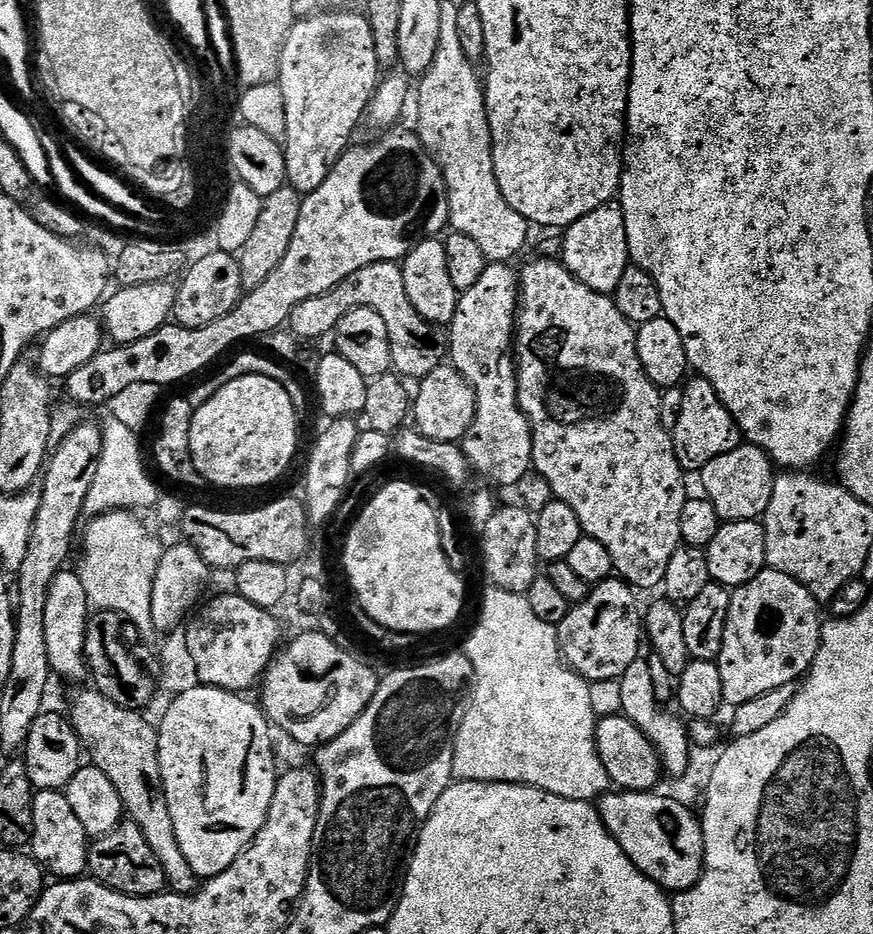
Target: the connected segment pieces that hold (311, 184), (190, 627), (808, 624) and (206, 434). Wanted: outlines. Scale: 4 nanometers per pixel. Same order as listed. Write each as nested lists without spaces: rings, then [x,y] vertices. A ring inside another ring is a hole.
[[[323,10],[297,19],[280,51],[278,83],[286,102],[286,134],[282,141],[287,183],[301,194],[318,190],[330,170],[349,147],[352,131],[365,119],[368,104],[382,80],[382,65],[376,57],[376,43],[367,15],[359,11]]]
[[[238,594],[217,595],[186,624],[196,680],[209,688],[244,694],[247,688],[255,684],[257,687],[263,681],[264,673],[276,659],[282,647],[280,624],[272,617],[275,615],[269,609],[254,606],[254,602],[246,602],[246,598]]]
[[[765,567],[750,582],[732,592],[726,634],[718,665],[723,703],[735,706],[762,698],[778,686],[796,684],[811,668],[820,645],[821,601],[789,574]]]
[[[247,374],[230,382],[228,385],[222,386],[218,393],[210,397],[209,400],[203,401],[197,407],[196,413],[190,424],[190,432],[188,436],[189,446],[188,454],[192,457],[193,466],[203,476],[203,479],[209,484],[217,484],[220,488],[264,488],[267,484],[272,484],[288,467],[292,464],[292,459],[296,456],[296,443],[300,440],[300,428],[296,425],[296,404],[297,401],[290,394],[286,394],[286,390],[275,380],[269,376],[254,376]]]

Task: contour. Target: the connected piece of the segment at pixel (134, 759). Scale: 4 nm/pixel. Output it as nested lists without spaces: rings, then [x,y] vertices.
[[[87,687],[72,696],[72,729],[79,734],[87,759],[89,756],[95,768],[114,782],[114,790],[118,790],[122,798],[127,819],[146,834],[146,842],[150,842],[150,850],[154,850],[164,871],[165,885],[182,896],[191,896],[197,891],[198,877],[190,862],[186,862],[182,846],[178,846],[178,834],[174,834],[174,818],[170,818],[158,762],[159,731],[146,722],[143,711],[118,706],[118,702],[110,702],[110,698],[96,691],[95,687]]]

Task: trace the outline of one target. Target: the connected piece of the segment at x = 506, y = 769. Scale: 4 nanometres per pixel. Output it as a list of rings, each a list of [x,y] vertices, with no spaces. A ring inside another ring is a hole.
[[[491,586],[485,588],[480,621],[463,648],[472,663],[472,679],[470,703],[456,732],[453,777],[491,784],[525,784],[558,794],[558,798],[599,801],[609,791],[610,781],[596,749],[598,711],[592,705],[589,681],[564,663],[556,625],[542,622],[530,610],[527,595]]]

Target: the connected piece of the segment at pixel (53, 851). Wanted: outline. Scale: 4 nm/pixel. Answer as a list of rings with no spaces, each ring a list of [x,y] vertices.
[[[37,791],[33,798],[33,834],[30,843],[31,855],[53,877],[74,880],[88,872],[88,850],[90,838],[78,822],[78,814],[74,814],[67,795],[63,791]]]

